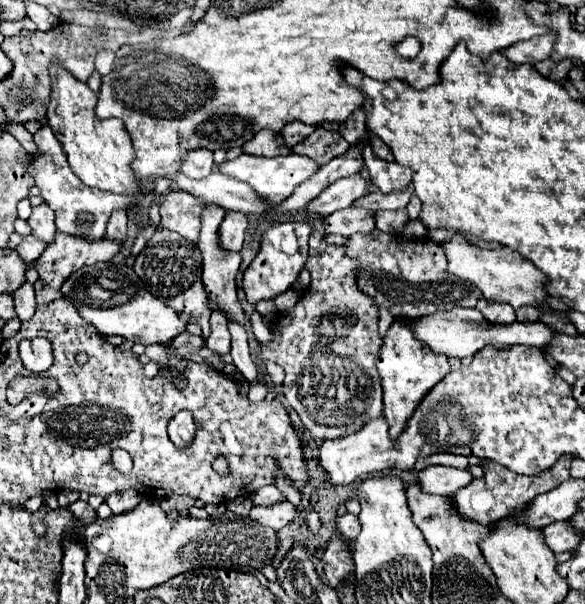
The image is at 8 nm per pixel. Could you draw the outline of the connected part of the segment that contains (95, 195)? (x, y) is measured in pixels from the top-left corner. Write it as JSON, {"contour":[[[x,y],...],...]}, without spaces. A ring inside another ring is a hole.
{"contour":[[[43,124],[35,134],[33,142],[39,150],[39,156],[31,156],[31,164],[27,166],[27,174],[33,176],[37,188],[41,190],[43,200],[51,210],[55,212],[55,224],[57,232],[79,236],[83,240],[101,240],[105,236],[105,226],[115,208],[127,208],[133,200],[125,196],[117,196],[111,192],[103,192],[97,188],[89,188],[81,184],[81,180],[71,172],[67,164],[67,154],[63,152],[63,146],[51,132],[49,124]]]}

